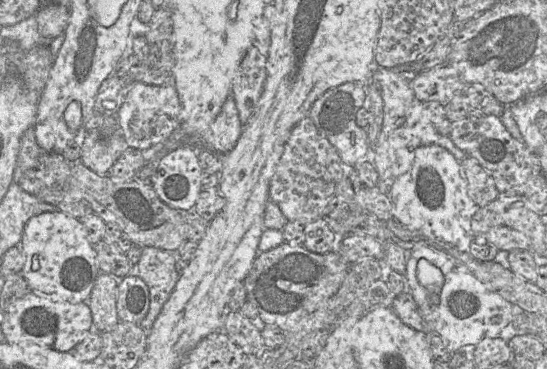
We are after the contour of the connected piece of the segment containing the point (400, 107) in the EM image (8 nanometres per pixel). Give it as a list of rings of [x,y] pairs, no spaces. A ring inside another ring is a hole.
[[[376,67],[374,79],[382,95],[384,117],[378,141],[374,147],[371,147],[371,150],[381,187],[384,190],[388,192],[388,187],[392,181],[411,168],[415,152],[422,146],[438,145],[443,147],[459,162],[467,157],[464,151],[455,146],[449,136],[438,133],[434,124],[428,118],[428,111],[424,103],[415,97],[410,81],[405,80],[393,70]]]

